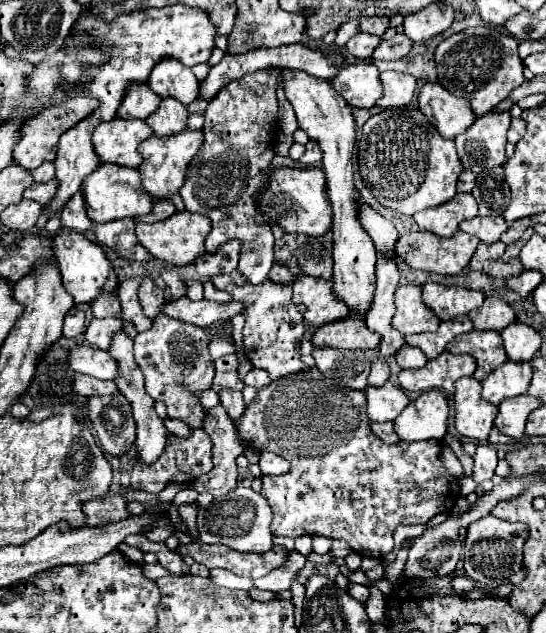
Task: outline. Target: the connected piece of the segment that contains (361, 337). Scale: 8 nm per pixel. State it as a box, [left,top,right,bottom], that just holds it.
[312,314,380,350]

